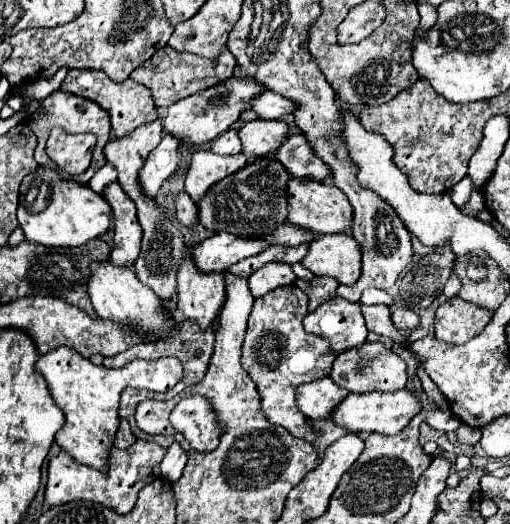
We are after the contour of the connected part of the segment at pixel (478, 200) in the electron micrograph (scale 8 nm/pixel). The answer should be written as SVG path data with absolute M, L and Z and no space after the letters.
M473 191L471 201L465 205L465 213L473 215L473 213L477 213L477 211L481 211L481 209L485 209L485 205L483 205L483 195L481 195L479 191Z

